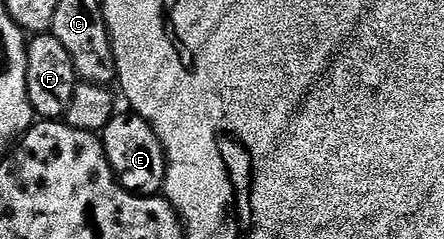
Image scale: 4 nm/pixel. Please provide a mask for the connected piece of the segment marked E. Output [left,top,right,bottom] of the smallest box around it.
[103,111,169,197]

